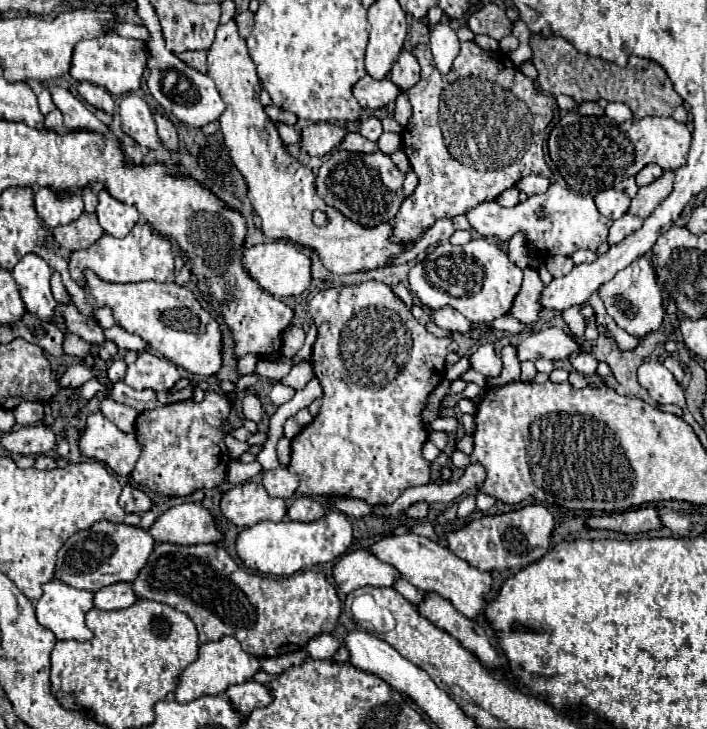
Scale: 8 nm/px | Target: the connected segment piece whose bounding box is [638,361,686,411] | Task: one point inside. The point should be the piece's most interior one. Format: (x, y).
(653, 376)

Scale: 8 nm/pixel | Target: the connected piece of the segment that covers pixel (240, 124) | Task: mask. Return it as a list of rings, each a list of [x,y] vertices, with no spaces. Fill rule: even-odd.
[[[228,21],[216,29],[216,39],[208,49],[208,75],[212,75],[218,93],[226,103],[226,109],[220,115],[224,143],[228,147],[232,163],[236,169],[240,169],[248,185],[248,199],[262,219],[266,237],[288,239],[314,249],[320,255],[324,267],[332,273],[358,273],[378,269],[384,267],[392,257],[414,247],[414,243],[394,243],[390,239],[390,223],[364,227],[344,217],[338,209],[332,209],[320,201],[320,195],[316,193],[316,175],[282,147],[276,125],[260,105],[262,87],[256,75],[256,65],[248,55],[246,41],[238,37],[234,21]],[[316,209],[324,211],[328,217],[328,223],[324,227],[318,227],[312,221],[312,213]]]

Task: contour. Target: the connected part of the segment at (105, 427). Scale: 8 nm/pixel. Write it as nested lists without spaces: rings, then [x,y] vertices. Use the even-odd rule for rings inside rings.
[[[92,413],[80,437],[80,453],[104,463],[116,475],[130,475],[140,457],[140,445],[134,433],[124,433],[102,413]]]

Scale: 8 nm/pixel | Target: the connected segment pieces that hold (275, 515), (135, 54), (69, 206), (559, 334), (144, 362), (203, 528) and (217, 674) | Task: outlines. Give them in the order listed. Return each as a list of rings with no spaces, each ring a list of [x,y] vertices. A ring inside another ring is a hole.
[[[242,483],[222,497],[222,513],[238,527],[256,525],[260,521],[284,521],[288,507],[284,499],[274,499],[258,483]]]
[[[114,33],[114,35],[104,35],[104,37],[80,41],[74,47],[70,77],[76,81],[88,81],[88,83],[100,85],[112,95],[124,95],[124,93],[140,89],[144,69],[146,69],[144,43],[134,41],[134,39],[124,39]]]
[[[40,187],[34,195],[34,207],[38,217],[50,227],[66,225],[76,221],[84,213],[84,203],[80,195],[64,195],[52,189]]]
[[[550,327],[538,333],[528,335],[516,345],[518,361],[536,361],[536,359],[566,359],[570,357],[580,345],[574,343],[574,339],[564,333],[562,329]]]
[[[148,351],[140,353],[136,363],[132,363],[126,371],[124,383],[132,389],[156,389],[158,387],[174,387],[180,379],[176,365],[168,359],[160,359]]]
[[[184,503],[162,513],[148,531],[158,543],[222,543],[224,533],[212,513],[198,503]]]
[[[224,637],[220,641],[204,643],[204,645],[200,645],[198,659],[194,663],[190,663],[180,677],[180,685],[176,689],[176,701],[188,703],[198,697],[204,697],[204,695],[222,695],[222,693],[226,693],[228,687],[246,683],[258,671],[260,671],[260,659],[250,653],[244,653],[240,649],[240,643],[234,637]]]

